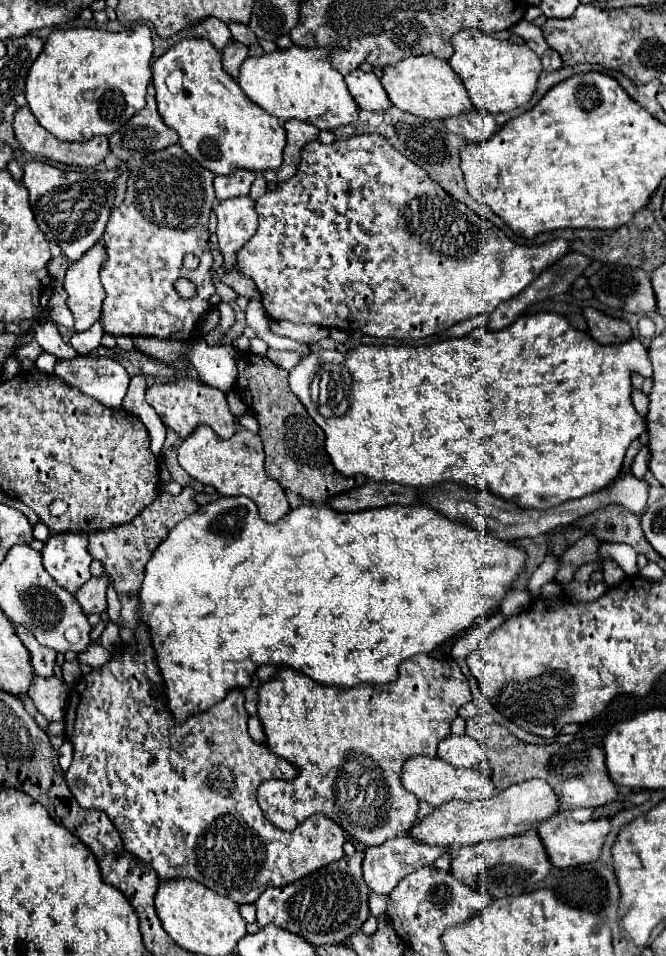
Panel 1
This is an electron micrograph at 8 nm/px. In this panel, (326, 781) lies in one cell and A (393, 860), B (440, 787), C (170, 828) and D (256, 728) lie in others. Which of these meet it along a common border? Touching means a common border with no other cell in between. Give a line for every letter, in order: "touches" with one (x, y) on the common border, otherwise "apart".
A: touches (384, 841)
B: touches (401, 770)
C: touches (290, 780)
D: touches (262, 727)

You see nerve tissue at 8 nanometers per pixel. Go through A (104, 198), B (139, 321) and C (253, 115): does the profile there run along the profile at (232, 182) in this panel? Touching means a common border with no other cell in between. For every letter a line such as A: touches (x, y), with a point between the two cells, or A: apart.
A: apart
B: touches (214, 189)
C: touches (238, 168)

